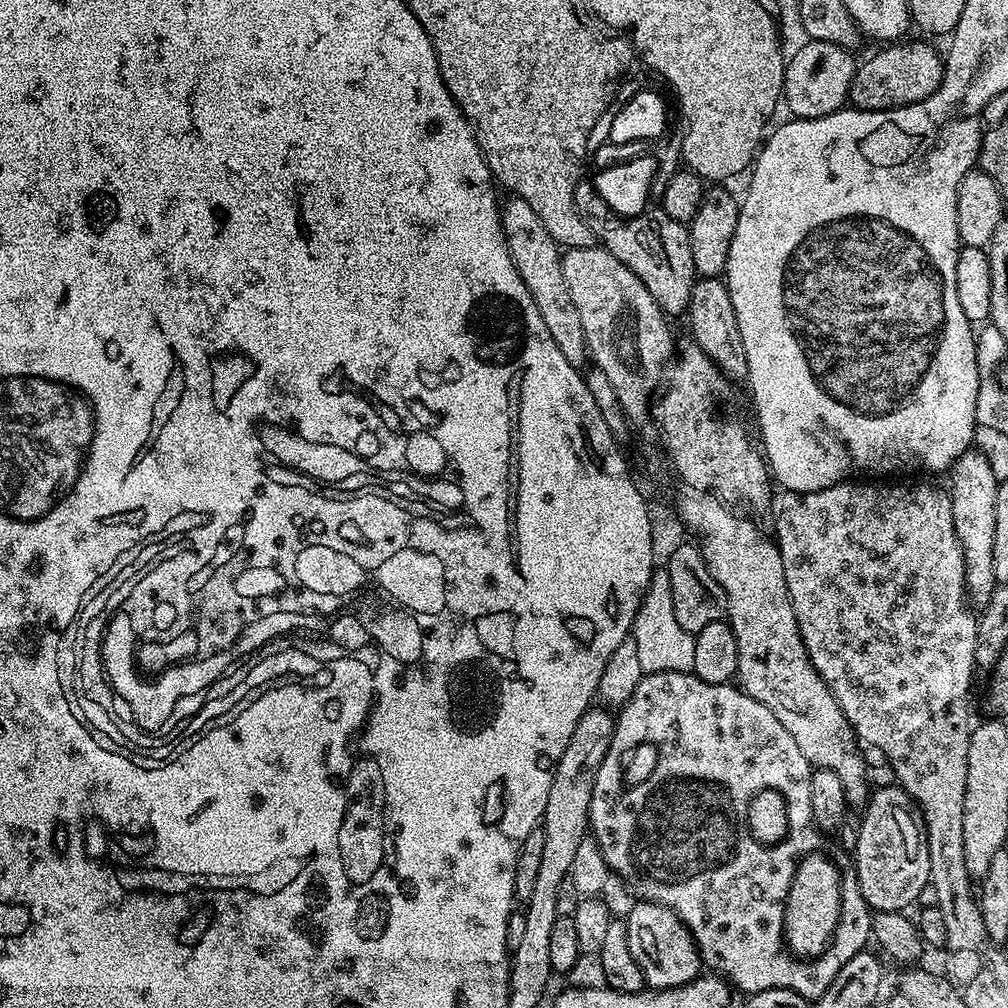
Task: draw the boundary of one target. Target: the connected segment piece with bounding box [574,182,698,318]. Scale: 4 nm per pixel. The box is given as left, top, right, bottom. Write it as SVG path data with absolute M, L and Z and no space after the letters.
M581 182L574 190L578 214L587 220L590 230L602 247L614 254L627 268L642 278L654 302L669 318L683 317L688 310L690 294L698 279L694 254L690 254L690 238L685 225L679 224L662 210L645 210L637 216L620 216L603 200L592 182Z

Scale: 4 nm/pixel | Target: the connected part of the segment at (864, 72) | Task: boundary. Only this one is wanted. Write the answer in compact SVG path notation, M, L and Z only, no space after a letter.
M927 39L912 40L907 42L892 42L881 52L873 54L869 60L861 59L856 65L856 73L850 82L850 90L848 91L848 104L853 108L857 108L859 112L885 112L886 110L894 110L895 108L904 108L907 104L914 102L922 102L926 98L930 98L930 94L934 94L938 90L938 86L944 77L944 61L945 57L936 53L936 48Z

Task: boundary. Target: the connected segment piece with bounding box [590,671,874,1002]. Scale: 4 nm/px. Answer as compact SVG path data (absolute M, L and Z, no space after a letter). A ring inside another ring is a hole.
M691 671L650 673L642 677L636 687L636 693L629 698L627 704L619 709L616 716L614 738L610 742L610 750L606 754L606 758L602 758L602 766L598 768L596 794L592 798L590 828L594 833L595 841L604 853L605 862L608 863L609 869L623 880L624 884L627 885L627 891L637 901L649 900L677 912L682 923L692 931L703 967L727 980L737 993L751 994L771 988L781 988L782 990L794 990L805 996L809 1002L814 1001L822 994L826 994L826 986L830 986L830 982L834 982L834 978L838 978L838 970L842 970L842 966L846 966L846 962L850 962L850 958L854 958L854 954L865 951L873 939L872 919L874 913L869 908L866 898L862 898L862 890L858 886L858 882L854 878L848 878L842 884L841 912L836 932L824 952L807 960L797 958L785 945L784 905L787 902L787 894L792 879L799 862L809 853L815 853L818 848L816 843L822 839L820 829L812 821L812 811L810 810L810 778L813 771L812 763L808 761L806 754L802 754L802 750L798 750L798 742L794 742L794 738L790 738L786 726L782 726L782 722L778 722L778 718L774 718L774 714L770 714L770 710L766 710L766 706L762 706L762 702L750 698L739 687L733 686L731 683L711 684L710 682L702 682L702 678L692 675ZM641 741L648 741L657 748L657 766L654 767L653 773L648 778L639 784L631 785L627 789L629 792L622 793L616 800L616 787L622 784L622 756L619 756L619 752L627 753L630 746ZM760 791L777 791L785 800L789 828L786 830L785 837L774 845L764 845L762 842L758 842L758 839L751 834L750 826L747 825L747 808L750 806L751 800Z

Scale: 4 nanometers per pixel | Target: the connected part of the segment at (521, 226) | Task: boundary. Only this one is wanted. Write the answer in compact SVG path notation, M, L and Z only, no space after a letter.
M515 194L507 197L500 209L500 221L504 231L504 241L508 247L510 258L522 278L526 282L526 290L530 290L530 298L534 298L534 306L538 306L538 314L542 314L542 322L546 322L546 330L550 330L550 338L558 342L558 350L562 350L566 362L576 369L583 369L584 359L590 353L586 344L586 330L582 330L582 321L574 306L574 298L570 298L570 286L566 286L566 274L562 274L562 249L554 238L550 238L550 230L542 226L542 218L534 214L530 202Z

